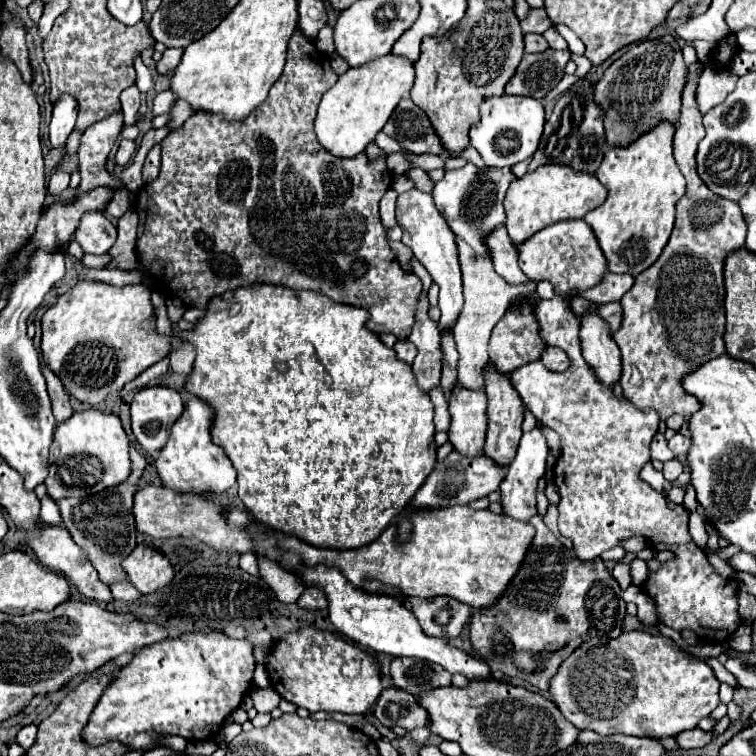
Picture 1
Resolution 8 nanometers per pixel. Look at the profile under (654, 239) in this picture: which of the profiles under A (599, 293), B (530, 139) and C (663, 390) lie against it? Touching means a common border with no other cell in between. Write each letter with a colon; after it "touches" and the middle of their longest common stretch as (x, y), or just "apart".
A: touches (621, 273)
B: apart
C: touches (676, 202)

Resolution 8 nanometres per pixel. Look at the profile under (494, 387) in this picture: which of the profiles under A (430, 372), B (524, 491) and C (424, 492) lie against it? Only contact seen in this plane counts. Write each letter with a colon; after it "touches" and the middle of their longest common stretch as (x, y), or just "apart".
A: apart
B: touches (516, 448)
C: touches (493, 461)

